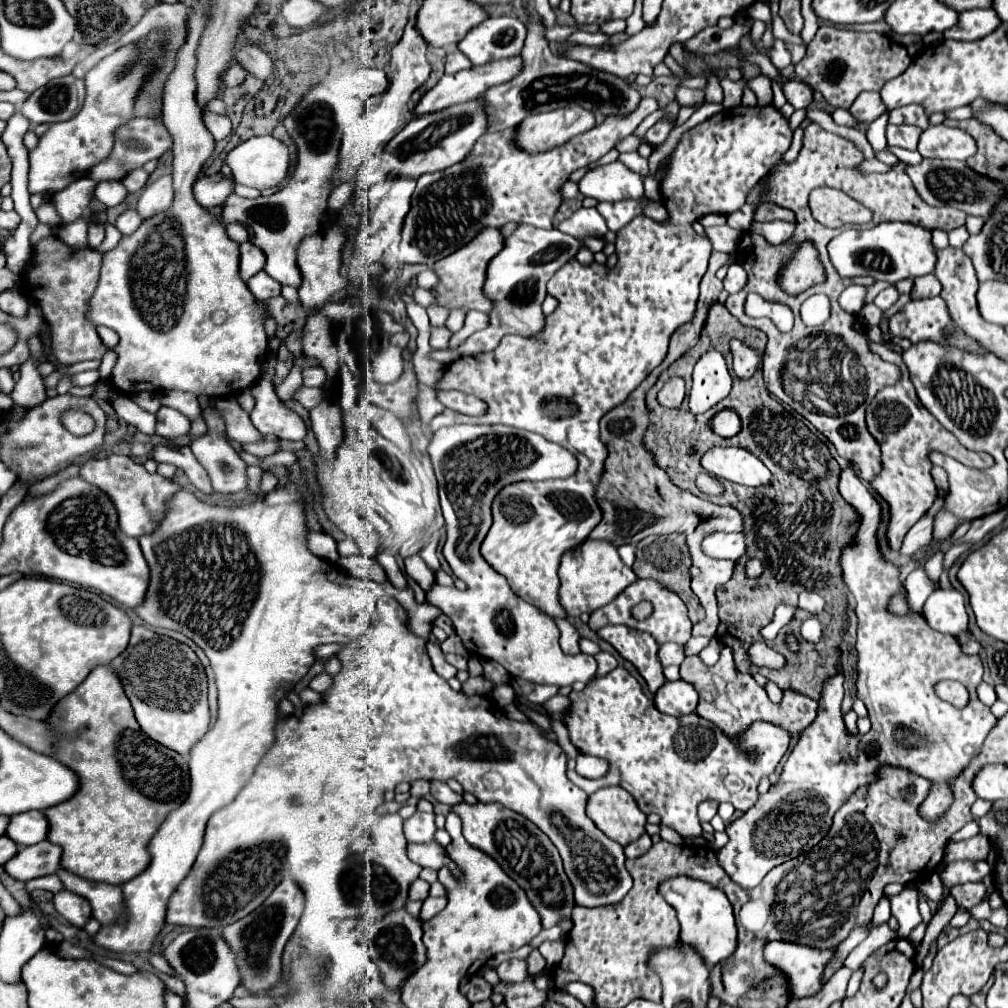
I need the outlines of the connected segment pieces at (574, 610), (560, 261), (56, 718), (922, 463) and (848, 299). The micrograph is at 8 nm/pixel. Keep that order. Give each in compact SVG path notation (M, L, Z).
M593 539L583 541L577 549L569 551L561 559L559 577L561 577L559 599L561 605L567 609L569 617L579 617L581 613L593 613L595 609L611 603L625 587L629 587L637 579L633 569L621 561L617 547L613 543L593 541Z
M519 225L513 231L513 235L507 237L503 251L497 257L493 257L487 269L485 293L489 295L491 301L495 301L489 327L473 333L455 349L433 351L433 359L443 365L449 365L455 357L459 359L463 355L493 351L507 333L531 335L533 331L539 331L545 319L541 311L541 303L547 295L545 285L557 273L557 269L561 269L567 261L571 261L577 255L581 245L583 243L579 239L573 239L571 235L561 233L559 229L537 229L533 225Z
M109 665L95 667L73 693L69 693L65 699L57 703L47 723L55 727L55 731L63 733L63 737L57 739L55 757L67 767L71 767L79 775L81 783L79 791L71 799L45 811L51 823L47 839L61 845L63 869L81 875L89 881L123 885L147 869L147 865L151 863L151 855L147 851L151 837L157 833L165 817L187 799L189 793L187 761L183 755L143 735L141 727L135 721L123 685Z
M871 343L873 351L889 363L895 363L901 369L901 377L895 385L885 387L885 391L877 393L877 397L867 407L867 425L869 431L873 431L873 437L877 437L881 445L881 459L883 459L883 471L881 475L871 481L873 489L889 503L891 507L891 523L887 531L887 539L893 549L901 549L901 543L905 539L905 533L929 511L929 507L935 501L935 483L931 477L931 451L949 453L949 457L957 459L959 463L965 463L967 467L985 469L993 465L993 457L987 453L973 453L965 449L949 431L945 431L939 421L923 409L913 383L909 381L909 373L905 369L905 363L901 361L901 355L885 345Z
M849 285L849 287L841 293L841 297L839 297L839 305L841 305L845 311L857 315L859 309L865 305L865 293L867 293L865 287L861 287L861 285Z

